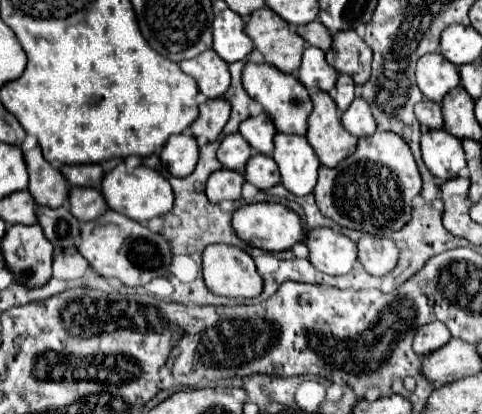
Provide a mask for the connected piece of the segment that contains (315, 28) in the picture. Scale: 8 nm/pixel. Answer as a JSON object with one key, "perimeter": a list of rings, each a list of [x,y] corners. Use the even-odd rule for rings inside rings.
{"perimeter":[[[316,19],[312,21],[310,25],[302,25],[302,27],[296,27],[296,33],[308,43],[308,45],[314,45],[322,51],[328,51],[330,49],[330,43],[332,43],[332,35],[330,31],[324,29],[324,25]]]}

